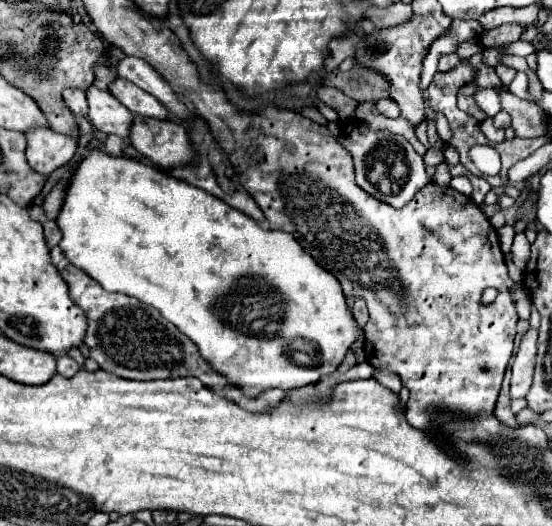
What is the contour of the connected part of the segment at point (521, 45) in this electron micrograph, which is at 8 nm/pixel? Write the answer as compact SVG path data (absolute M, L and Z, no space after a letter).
M517 40L517 42L511 42L511 44L505 44L505 48L511 52L511 54L517 54L517 56L527 56L531 52L535 52L535 46L531 42L523 42L523 40Z

